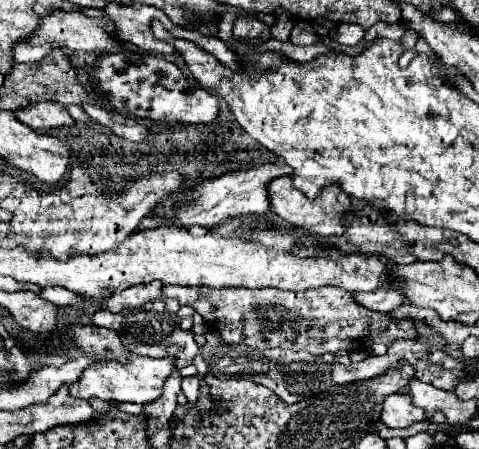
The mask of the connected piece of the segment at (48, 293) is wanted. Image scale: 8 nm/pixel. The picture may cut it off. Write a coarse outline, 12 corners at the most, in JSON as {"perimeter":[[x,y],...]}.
{"perimeter":[[42,287],[38,297],[64,307],[82,303],[68,289]]}

